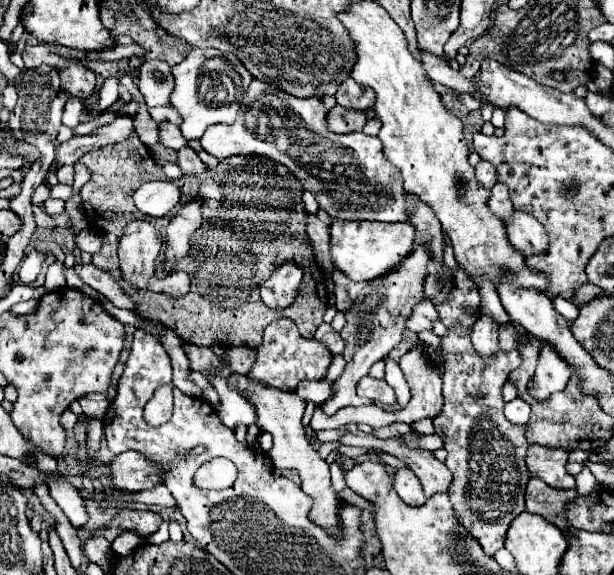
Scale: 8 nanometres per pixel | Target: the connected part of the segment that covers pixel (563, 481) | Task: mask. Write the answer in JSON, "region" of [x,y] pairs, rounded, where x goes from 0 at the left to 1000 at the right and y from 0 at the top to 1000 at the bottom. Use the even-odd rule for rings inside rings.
{"region":[[[863,772],[857,807],[863,828],[879,828],[879,835],[886,835],[893,845],[906,852],[938,849],[935,828],[928,828],[922,817],[922,783],[915,779]]]}

